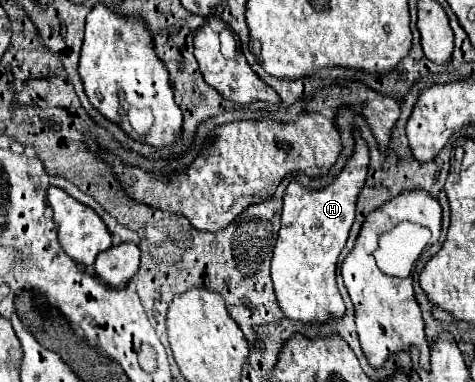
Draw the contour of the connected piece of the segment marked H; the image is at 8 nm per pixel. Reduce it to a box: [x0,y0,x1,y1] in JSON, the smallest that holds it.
[272,135,368,325]

